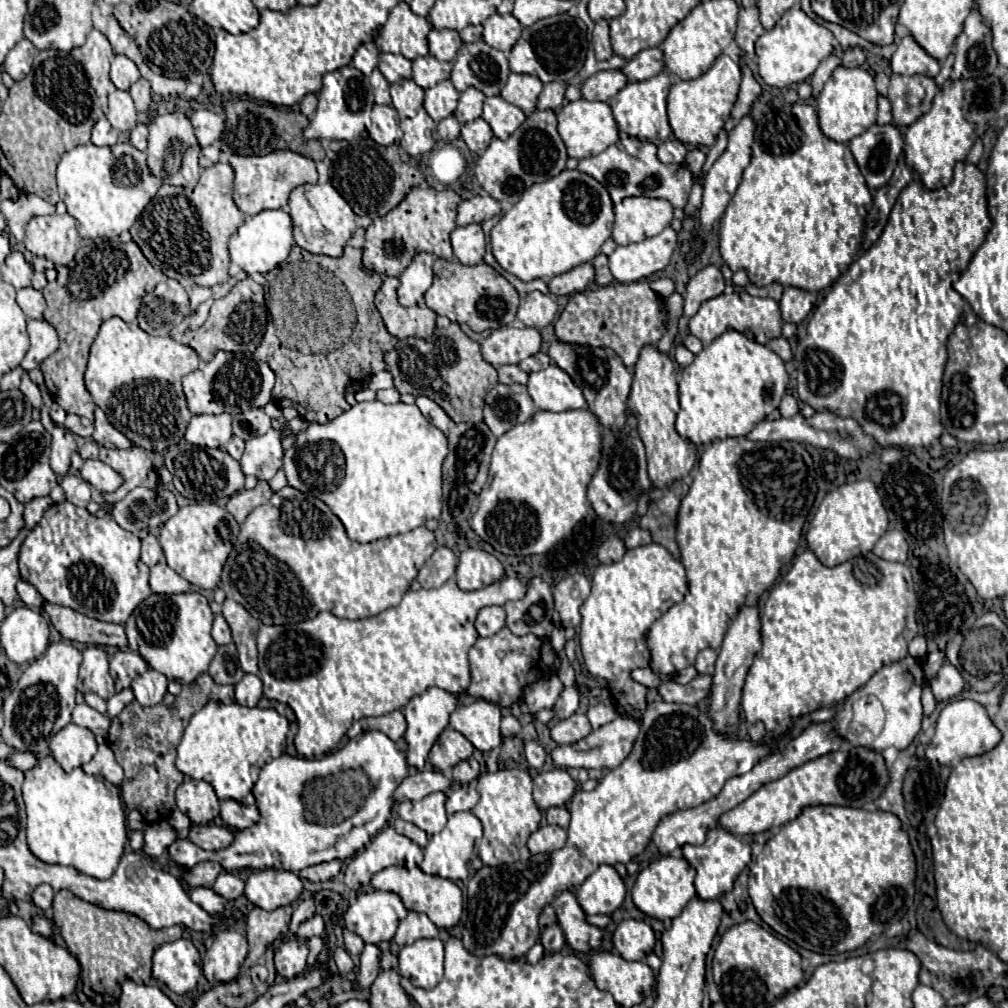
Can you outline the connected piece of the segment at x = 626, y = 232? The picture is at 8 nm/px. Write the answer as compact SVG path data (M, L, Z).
M624 198L614 206L616 222L612 238L618 246L642 242L644 238L660 234L672 222L672 204L658 198Z

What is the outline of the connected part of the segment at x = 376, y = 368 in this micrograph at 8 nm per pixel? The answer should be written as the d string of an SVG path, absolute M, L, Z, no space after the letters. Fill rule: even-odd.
M300 246L292 248L288 260L280 264L276 278L270 282L266 300L270 314L270 334L266 330L260 346L256 348L258 360L264 360L276 374L272 400L280 408L292 406L308 422L328 422L350 408L350 404L344 398L346 386L350 382L364 382L372 374L388 370L384 354L392 350L398 340L388 334L380 318L380 312L374 306L374 294L380 286L382 276L362 266L360 248L346 246L344 256L340 258L316 256Z

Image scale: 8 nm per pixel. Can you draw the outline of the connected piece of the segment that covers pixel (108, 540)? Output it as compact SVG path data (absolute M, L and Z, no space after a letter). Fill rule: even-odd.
M66 500L52 504L46 510L40 524L28 534L20 548L22 580L30 582L46 602L68 606L84 616L114 624L124 624L132 610L152 594L148 584L148 572L148 566L140 560L140 538L120 528L110 514L98 518L86 508L78 508Z

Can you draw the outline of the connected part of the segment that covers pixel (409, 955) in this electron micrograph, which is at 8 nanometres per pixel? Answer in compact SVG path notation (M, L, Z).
M416 940L398 952L398 972L418 988L434 988L444 972L444 944L436 940Z

